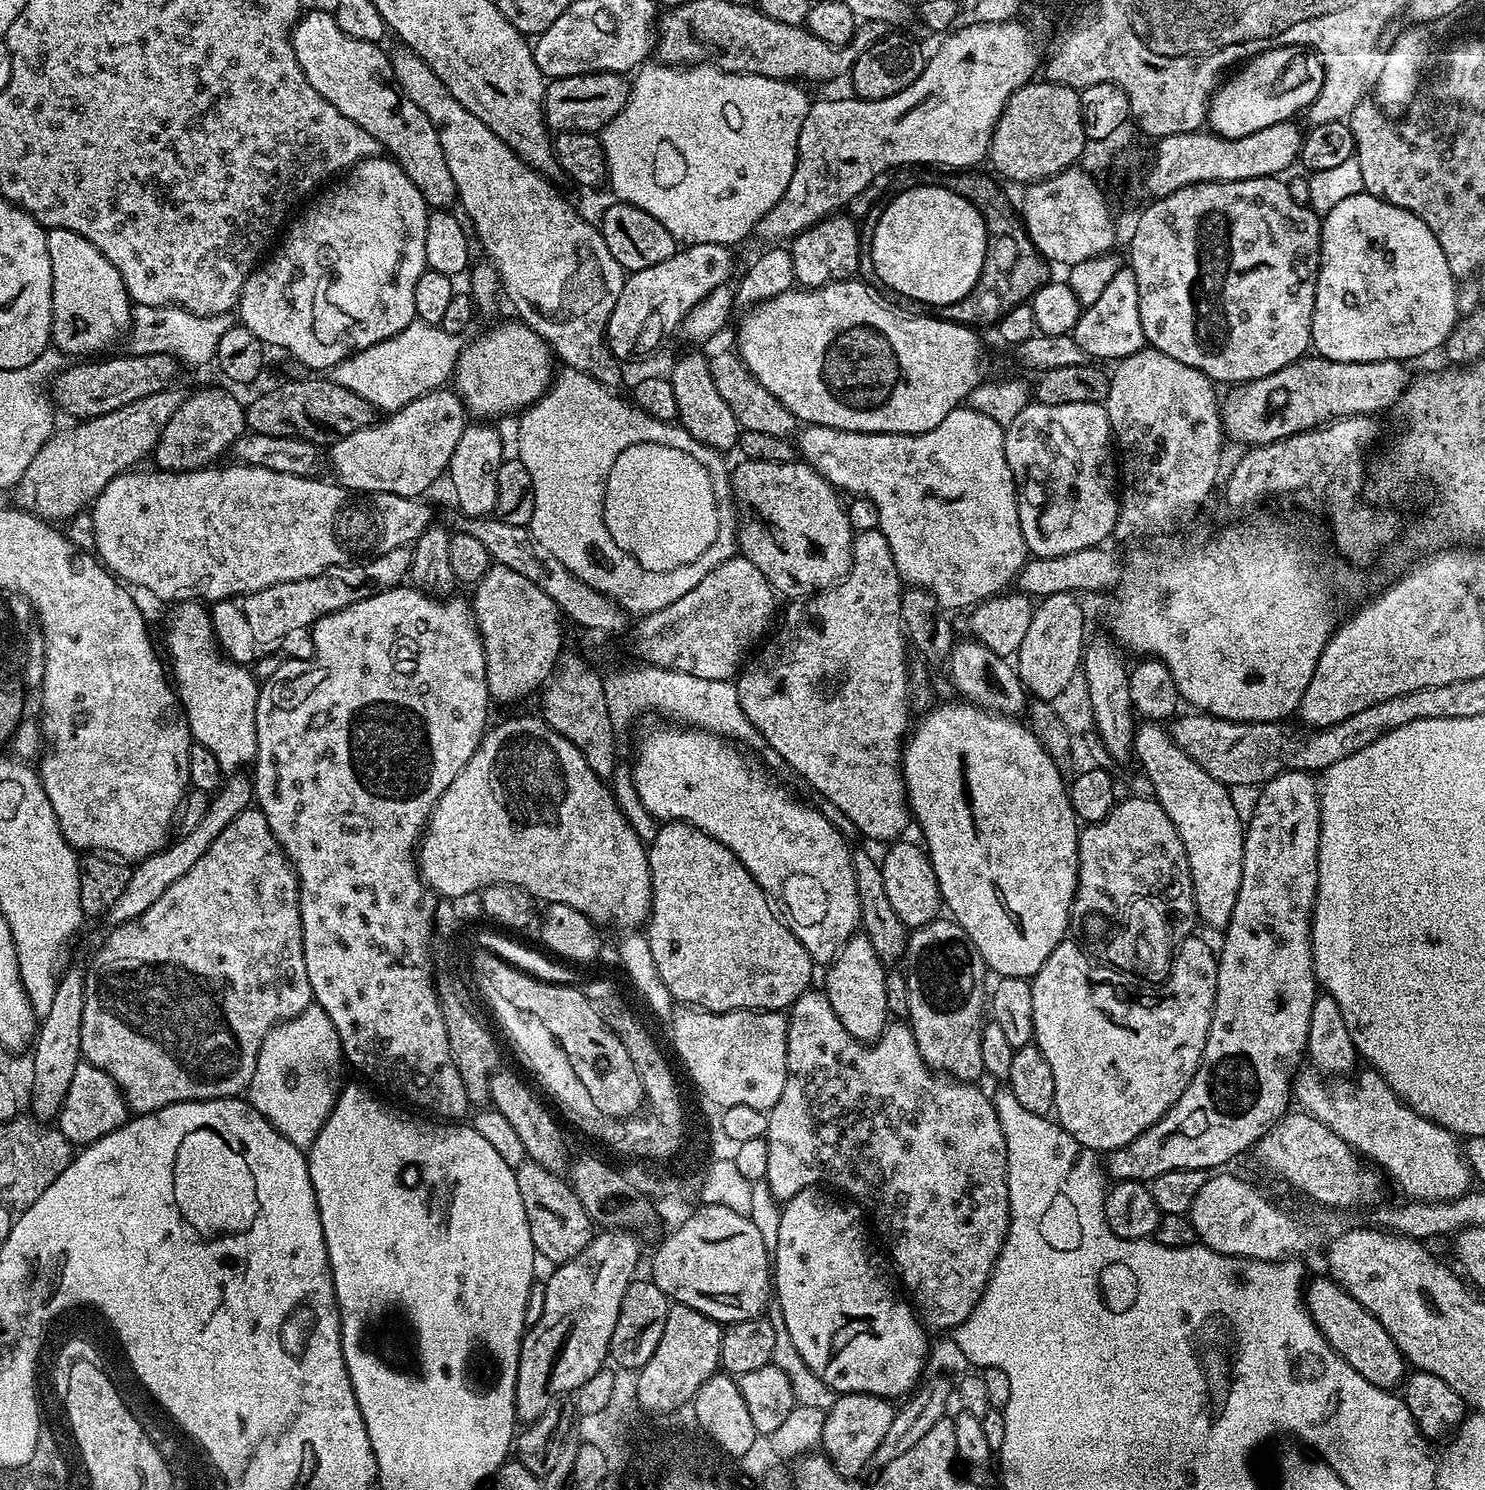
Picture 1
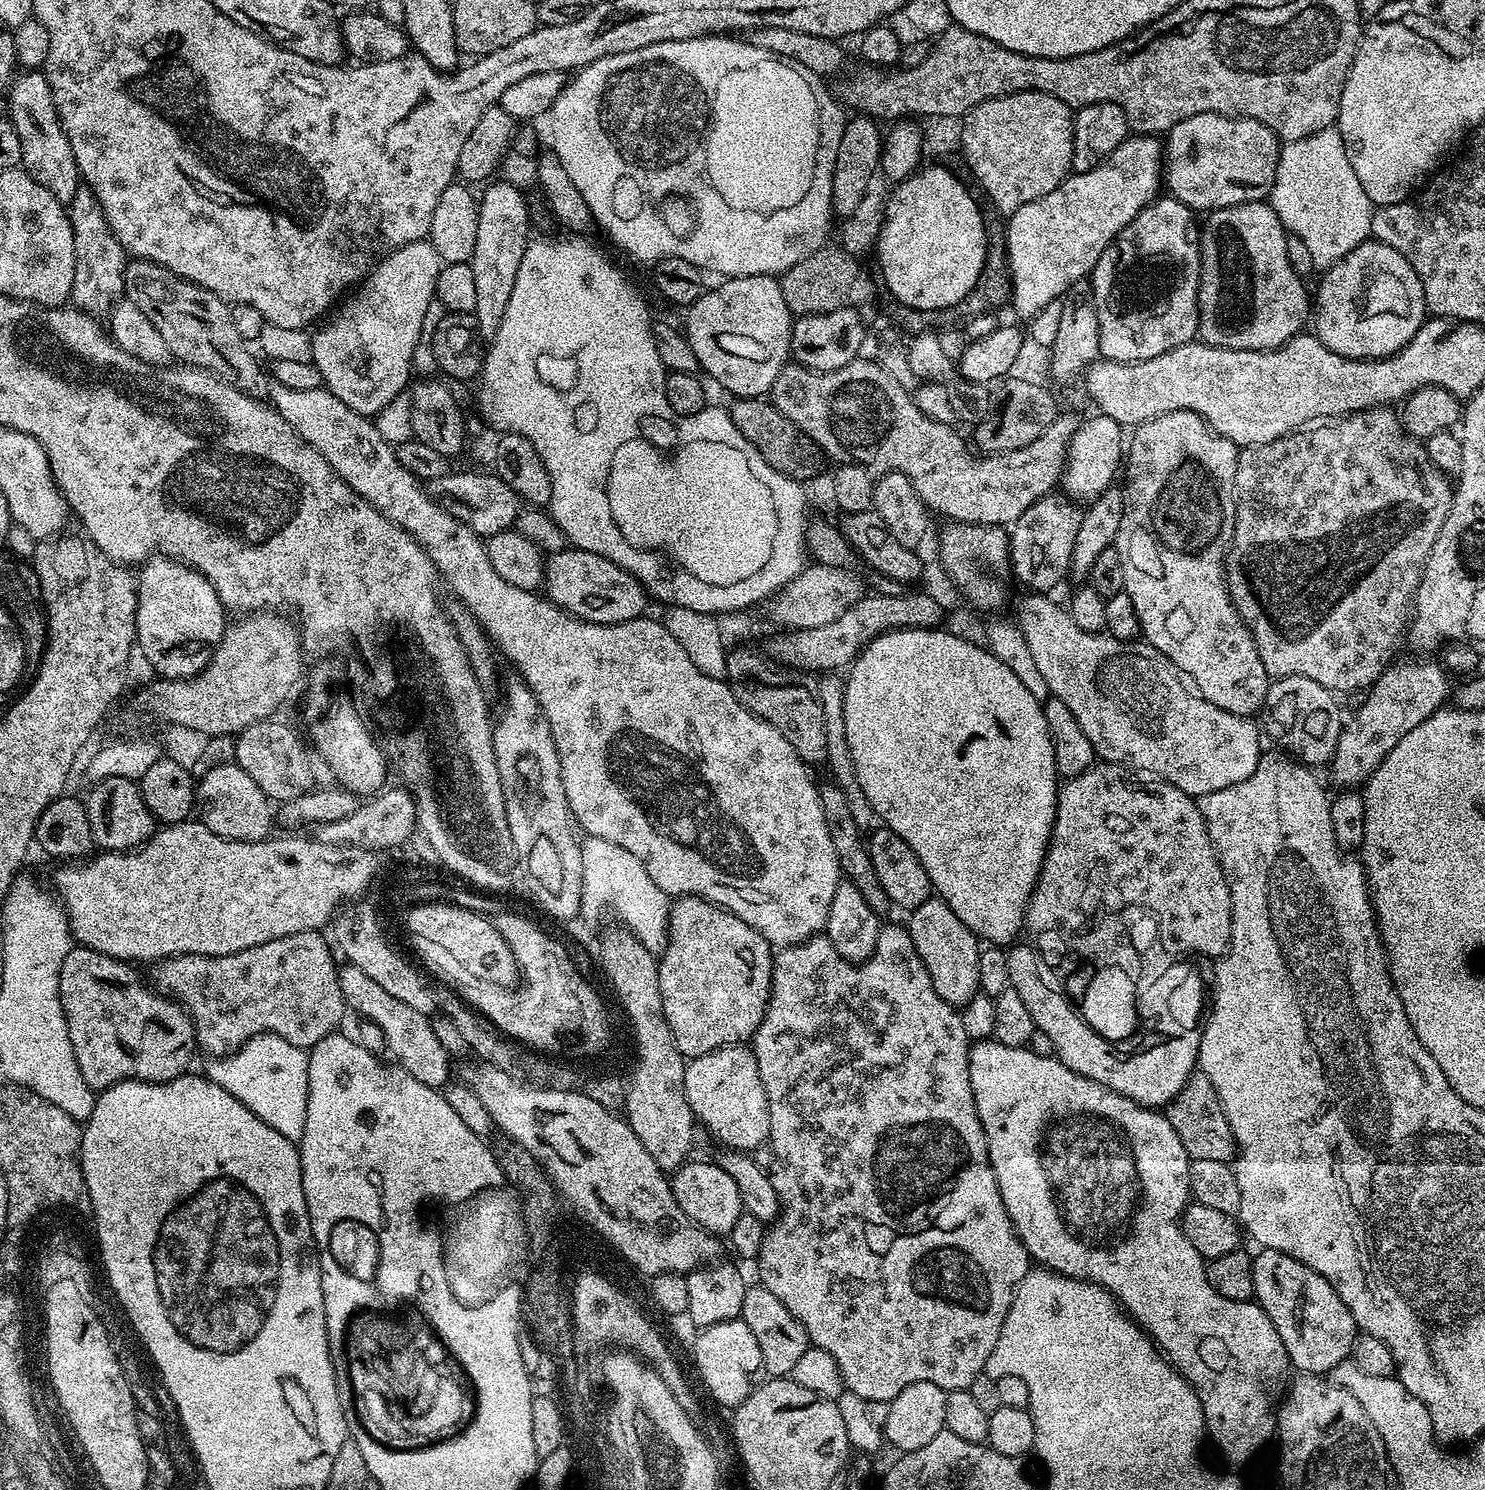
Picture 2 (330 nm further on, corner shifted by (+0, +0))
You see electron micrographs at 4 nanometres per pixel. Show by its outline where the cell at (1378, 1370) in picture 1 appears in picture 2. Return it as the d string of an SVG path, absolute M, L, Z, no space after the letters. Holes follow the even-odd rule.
M1260 1248L1257 1253L1252 1256L1254 1300L1274 1322L1278 1338L1286 1346L1289 1365L1300 1374L1331 1373L1351 1357L1358 1339L1358 1329L1346 1302L1338 1298L1334 1286L1322 1274L1310 1270L1298 1258L1273 1248Z

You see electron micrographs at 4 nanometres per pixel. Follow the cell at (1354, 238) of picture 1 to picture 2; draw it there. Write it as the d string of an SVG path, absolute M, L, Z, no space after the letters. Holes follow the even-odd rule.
M1365 240L1321 276L1324 277L1320 280L1320 289L1314 292L1314 334L1334 354L1351 360L1379 360L1392 356L1408 345L1426 319L1424 291L1418 274L1414 274L1410 262L1406 262L1394 246L1386 246L1381 240Z

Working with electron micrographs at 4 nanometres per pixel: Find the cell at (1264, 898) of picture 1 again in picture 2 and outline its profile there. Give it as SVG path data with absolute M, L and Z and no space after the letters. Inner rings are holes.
M1432 658L1416 659L1420 660L1408 660L1405 664L1396 662L1385 668L1376 683L1367 689L1368 701L1353 714L1349 724L1347 721L1341 727L1340 737L1330 761L1332 780L1334 783L1340 784L1336 786L1344 790L1352 790L1363 785L1372 777L1374 770L1378 770L1378 766L1386 758L1386 754L1390 754L1390 750L1394 750L1394 746L1398 746L1398 742L1402 742L1402 738L1406 738L1406 734L1410 734L1410 730L1414 730L1414 726L1426 722L1426 718L1430 718L1435 712L1441 711L1445 707L1444 699L1447 696L1449 699L1450 696L1450 688L1448 692L1449 673L1436 660L1432 661Z

